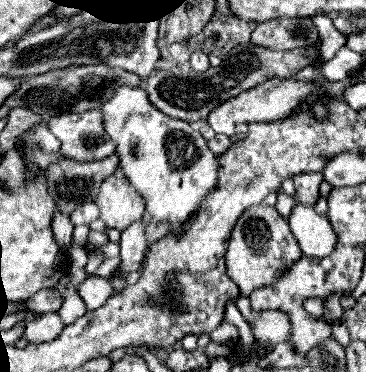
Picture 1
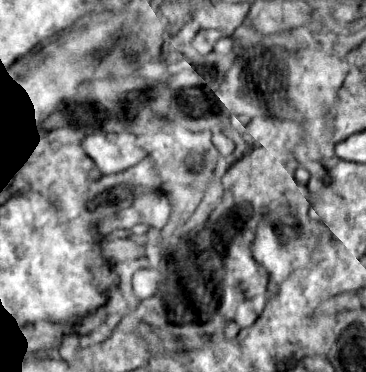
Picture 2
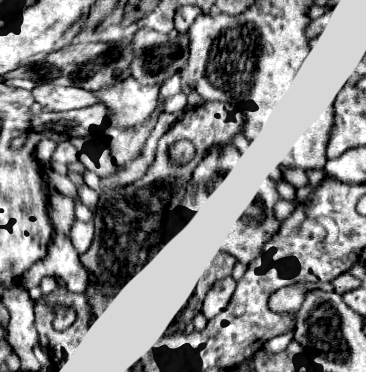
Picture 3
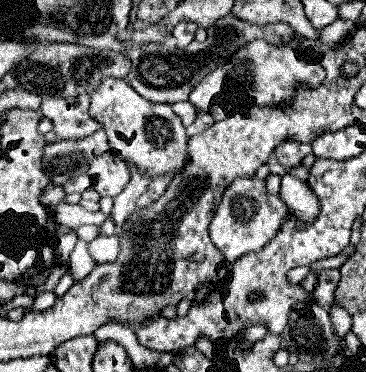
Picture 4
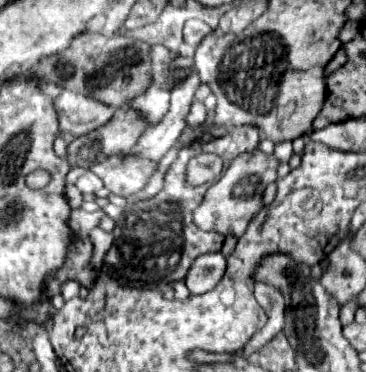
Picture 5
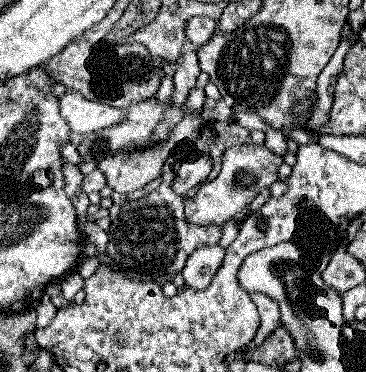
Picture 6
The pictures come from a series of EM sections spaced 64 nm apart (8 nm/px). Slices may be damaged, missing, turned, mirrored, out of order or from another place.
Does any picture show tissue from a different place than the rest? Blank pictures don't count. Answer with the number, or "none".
none

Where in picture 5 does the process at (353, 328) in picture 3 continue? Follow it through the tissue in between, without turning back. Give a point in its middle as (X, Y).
(312, 326)

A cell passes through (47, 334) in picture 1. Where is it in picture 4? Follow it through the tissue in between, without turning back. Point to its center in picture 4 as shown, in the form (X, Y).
(45, 299)

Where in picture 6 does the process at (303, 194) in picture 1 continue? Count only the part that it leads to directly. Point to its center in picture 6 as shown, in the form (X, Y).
(264, 68)

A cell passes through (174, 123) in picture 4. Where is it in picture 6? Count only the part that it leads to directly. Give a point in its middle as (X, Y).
(167, 89)

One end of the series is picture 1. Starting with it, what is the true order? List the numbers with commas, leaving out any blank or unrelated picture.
1, 4, 2, 3, 5, 6

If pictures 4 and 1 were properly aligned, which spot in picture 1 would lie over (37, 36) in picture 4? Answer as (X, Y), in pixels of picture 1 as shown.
(55, 62)

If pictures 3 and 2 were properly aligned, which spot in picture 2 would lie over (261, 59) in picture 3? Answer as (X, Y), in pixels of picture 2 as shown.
(299, 76)

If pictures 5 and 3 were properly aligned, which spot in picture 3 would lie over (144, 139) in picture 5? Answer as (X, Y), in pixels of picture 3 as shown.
(129, 124)

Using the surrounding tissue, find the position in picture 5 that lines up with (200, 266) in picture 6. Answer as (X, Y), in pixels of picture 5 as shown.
(203, 266)

